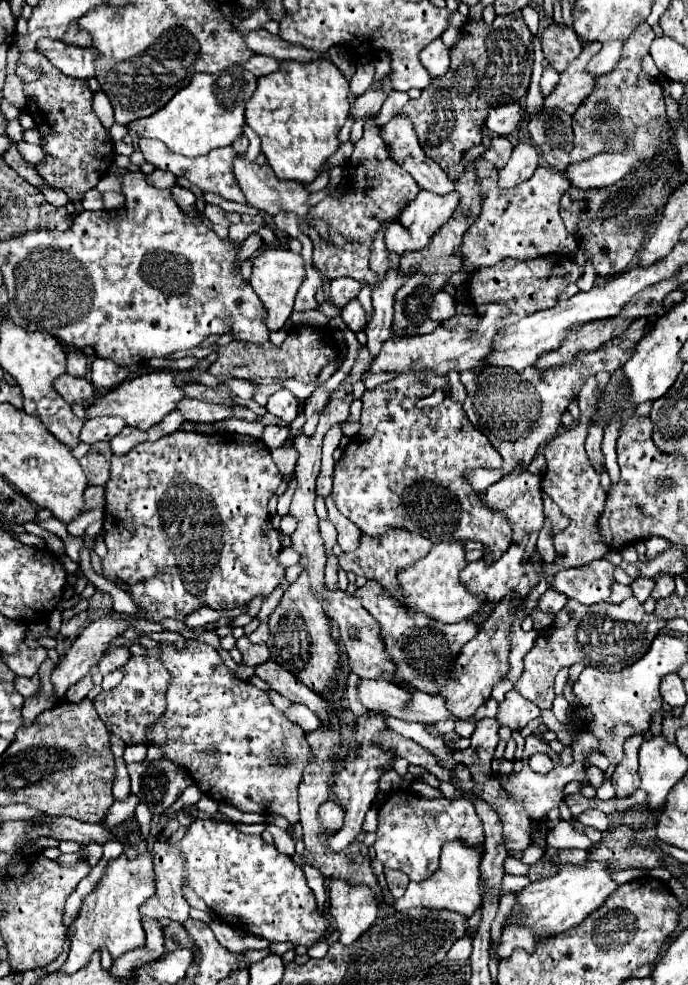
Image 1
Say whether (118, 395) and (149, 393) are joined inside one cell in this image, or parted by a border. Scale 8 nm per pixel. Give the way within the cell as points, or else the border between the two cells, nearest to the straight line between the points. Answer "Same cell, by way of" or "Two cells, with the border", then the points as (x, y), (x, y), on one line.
Same cell, by way of (134, 398)

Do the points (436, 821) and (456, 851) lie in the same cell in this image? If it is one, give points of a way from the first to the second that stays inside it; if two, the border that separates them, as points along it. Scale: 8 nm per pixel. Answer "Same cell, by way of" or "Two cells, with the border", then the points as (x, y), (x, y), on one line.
Two cells, with the border (410, 881), (418, 882), (419, 880), (427, 879), (438, 870), (442, 847), (446, 843), (460, 840), (464, 841), (469, 848), (482, 848)

